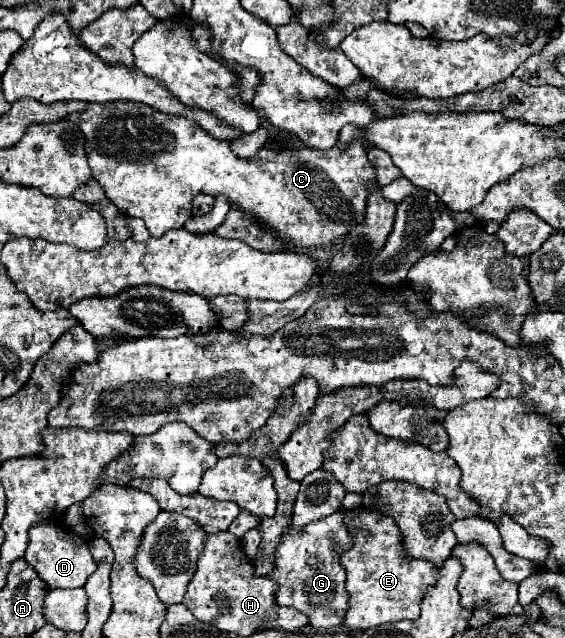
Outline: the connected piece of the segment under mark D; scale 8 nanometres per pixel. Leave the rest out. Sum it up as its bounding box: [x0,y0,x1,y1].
[25,524,95,588]

